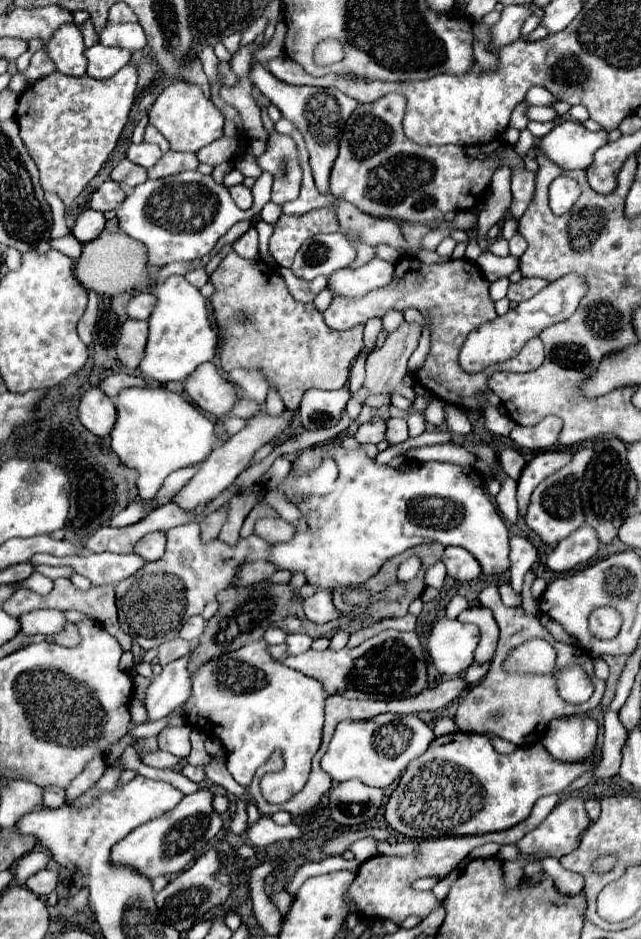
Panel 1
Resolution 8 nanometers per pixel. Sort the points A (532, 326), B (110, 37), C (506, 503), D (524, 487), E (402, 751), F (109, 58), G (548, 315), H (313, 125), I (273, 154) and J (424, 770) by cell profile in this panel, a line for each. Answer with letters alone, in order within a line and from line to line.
A G
B
C
D
E
F
H
I
J

